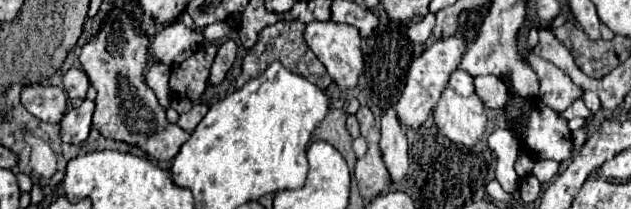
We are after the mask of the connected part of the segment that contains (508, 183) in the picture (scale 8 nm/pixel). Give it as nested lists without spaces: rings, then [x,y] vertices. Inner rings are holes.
[[[495,127],[493,133],[489,135],[489,147],[491,151],[497,155],[497,169],[495,169],[495,177],[501,183],[505,193],[517,193],[517,185],[519,185],[519,177],[513,169],[513,163],[517,159],[517,151],[519,151],[519,141],[515,131],[511,131],[509,127]]]

